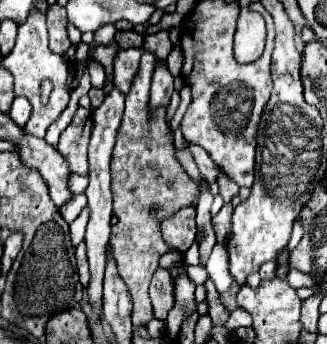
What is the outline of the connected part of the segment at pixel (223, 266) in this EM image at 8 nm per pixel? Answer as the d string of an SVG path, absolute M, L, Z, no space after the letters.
M221 243L215 245L205 269L207 269L207 273L209 273L209 277L215 283L219 293L227 291L235 283L233 275L229 273L229 255L225 253L225 245L221 245Z

